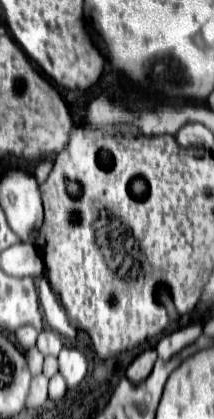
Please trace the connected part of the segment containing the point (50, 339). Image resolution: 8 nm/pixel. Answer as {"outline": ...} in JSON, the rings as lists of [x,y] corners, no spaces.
{"outline":[[[47,328],[47,330],[43,330],[43,332],[39,334],[39,338],[37,338],[37,348],[39,348],[39,352],[41,352],[43,356],[57,356],[59,350],[63,348],[61,336],[55,334],[55,332],[51,332],[51,330]]]}

